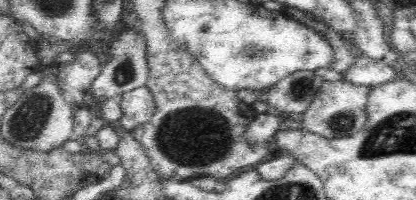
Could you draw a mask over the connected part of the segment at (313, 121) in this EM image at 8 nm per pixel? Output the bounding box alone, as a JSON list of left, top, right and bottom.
[299,80,369,138]

